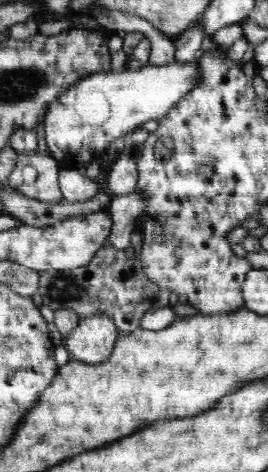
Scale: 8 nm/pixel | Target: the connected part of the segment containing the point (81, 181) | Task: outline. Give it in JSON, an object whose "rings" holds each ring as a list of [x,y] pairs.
{"rings":[[[60,169],[58,183],[65,201],[79,202],[91,200],[99,191],[100,181],[91,181],[77,169]]]}

